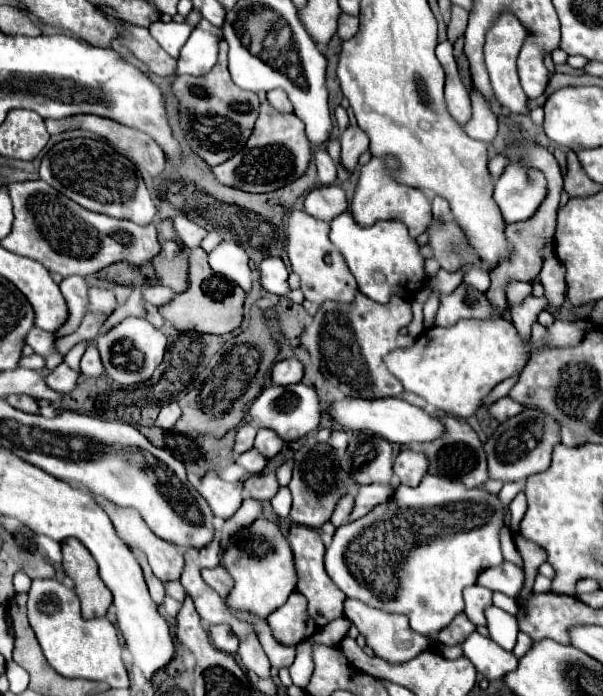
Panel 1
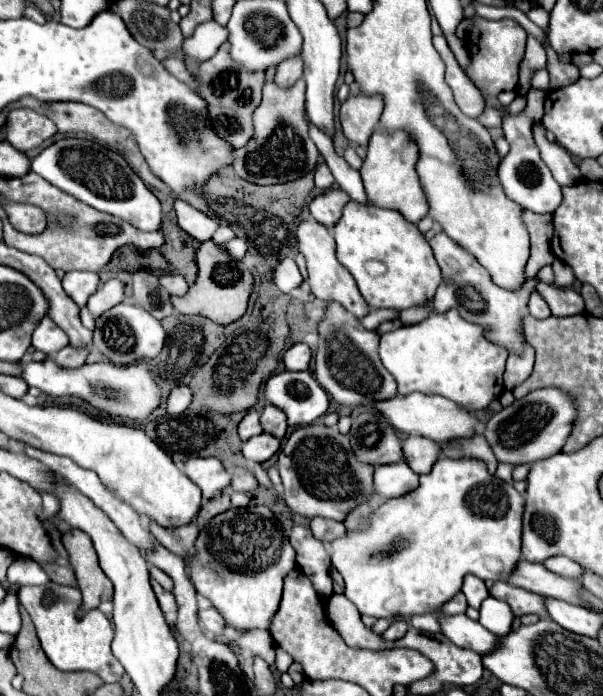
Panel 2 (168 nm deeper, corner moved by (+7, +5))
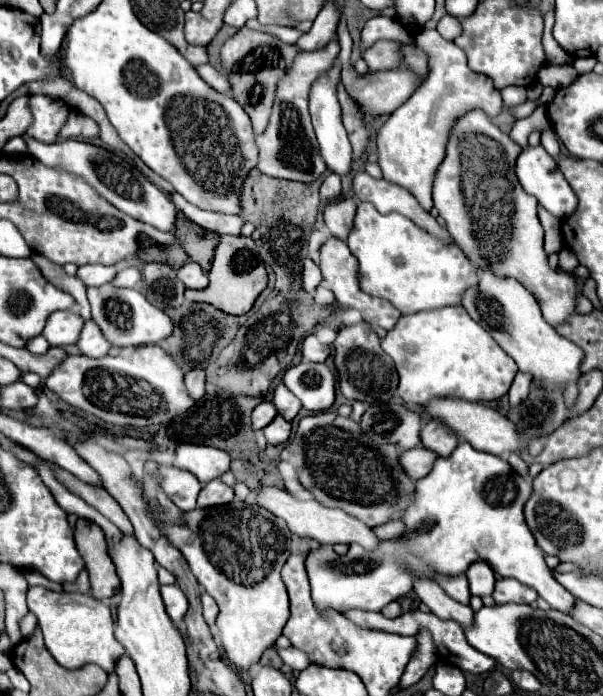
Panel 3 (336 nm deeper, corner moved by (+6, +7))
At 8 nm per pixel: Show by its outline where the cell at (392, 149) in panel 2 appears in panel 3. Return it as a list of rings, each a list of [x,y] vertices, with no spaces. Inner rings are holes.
[[[423,28],[417,34],[415,44],[427,54],[429,74],[415,94],[381,126],[377,132],[377,148],[379,166],[385,180],[407,188],[425,210],[431,210],[433,178],[437,174],[437,166],[441,166],[445,160],[447,136],[455,126],[455,120],[475,108],[495,118],[503,110],[503,98],[493,86],[493,80],[469,70],[465,52],[453,42],[445,40],[437,30]]]

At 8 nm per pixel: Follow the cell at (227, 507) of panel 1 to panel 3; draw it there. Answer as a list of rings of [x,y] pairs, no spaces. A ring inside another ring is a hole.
[[[181,442],[177,444],[173,466],[195,474],[201,484],[207,484],[213,478],[223,476],[229,470],[229,462],[231,458],[225,454],[225,450]]]

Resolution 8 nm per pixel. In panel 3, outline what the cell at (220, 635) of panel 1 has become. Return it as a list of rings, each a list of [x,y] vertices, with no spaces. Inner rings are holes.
[[[201,594],[201,602],[203,602],[203,616],[205,616],[207,624],[209,624],[209,626],[213,626],[213,624],[215,624],[215,618],[217,618],[219,608],[217,608],[215,600],[213,600],[209,594]]]

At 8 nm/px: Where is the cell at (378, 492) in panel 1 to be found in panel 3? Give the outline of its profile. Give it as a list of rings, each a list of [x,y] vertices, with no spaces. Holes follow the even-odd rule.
[[[417,446],[413,450],[405,450],[401,454],[401,466],[405,468],[405,472],[413,478],[419,480],[425,474],[429,474],[429,470],[433,468],[433,462],[439,458],[439,454],[433,454],[431,450],[425,450],[423,446]]]

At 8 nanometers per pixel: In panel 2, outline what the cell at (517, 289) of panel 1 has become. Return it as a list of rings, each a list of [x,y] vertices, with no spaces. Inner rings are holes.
[[[536,284],[534,292],[544,296],[552,316],[574,316],[584,314],[584,300],[570,288],[556,288],[552,284]]]

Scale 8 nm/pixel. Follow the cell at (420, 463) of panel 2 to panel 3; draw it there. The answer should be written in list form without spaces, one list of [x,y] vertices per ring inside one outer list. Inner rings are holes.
[[[431,420],[423,430],[421,430],[421,444],[429,450],[435,450],[439,456],[449,456],[451,450],[455,450],[459,438],[449,430],[443,422]]]

